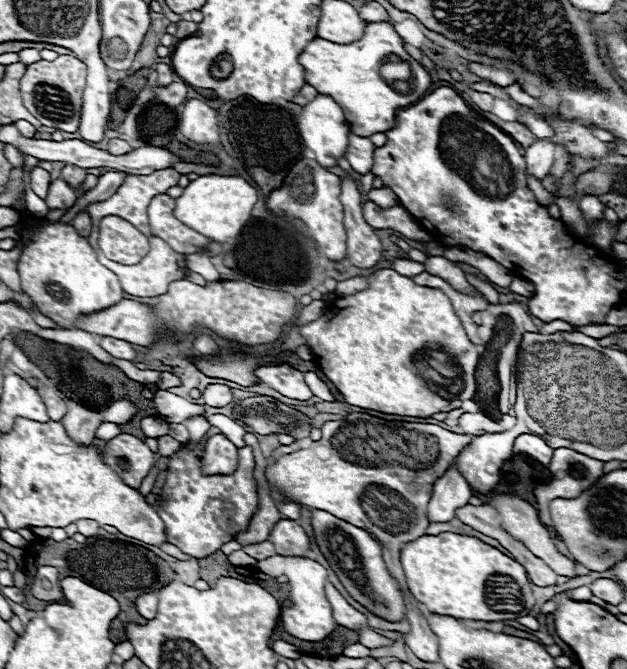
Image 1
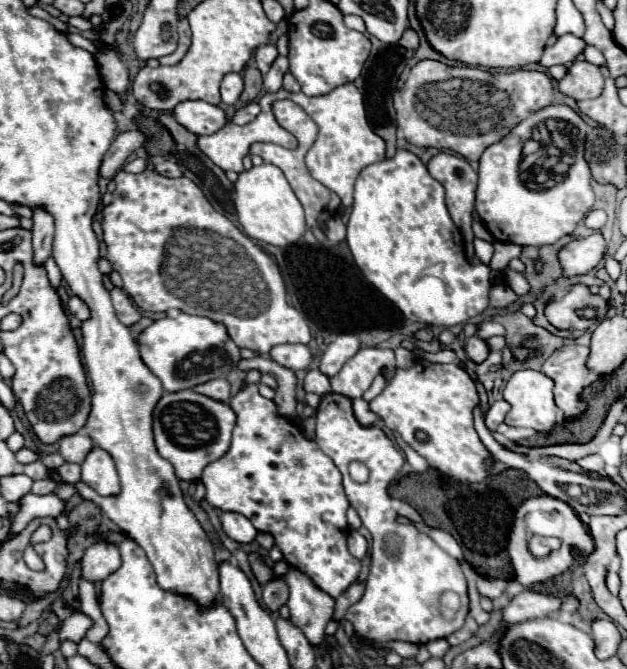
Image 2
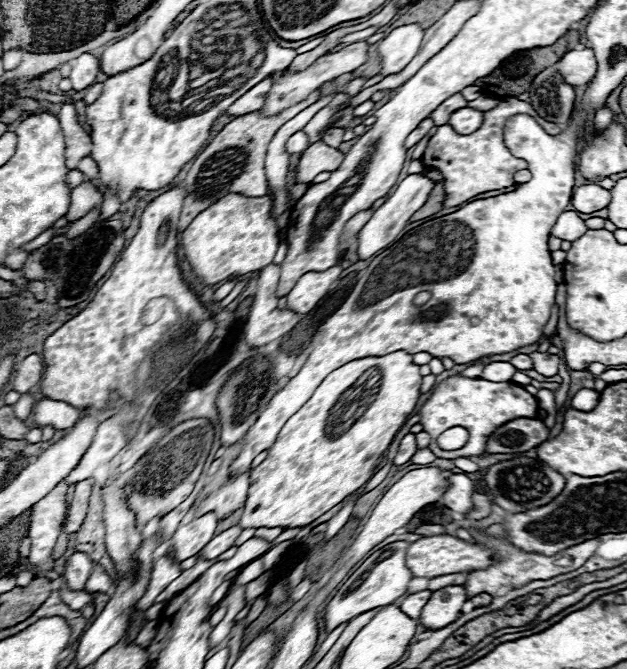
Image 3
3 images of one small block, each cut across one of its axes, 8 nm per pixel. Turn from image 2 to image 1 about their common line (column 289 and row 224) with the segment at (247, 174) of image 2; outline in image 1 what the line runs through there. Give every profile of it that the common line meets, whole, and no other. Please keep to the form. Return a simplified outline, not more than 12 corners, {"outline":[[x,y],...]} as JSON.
{"outline":[[200,176],[174,216],[226,244],[250,220],[258,188],[240,176]]}

